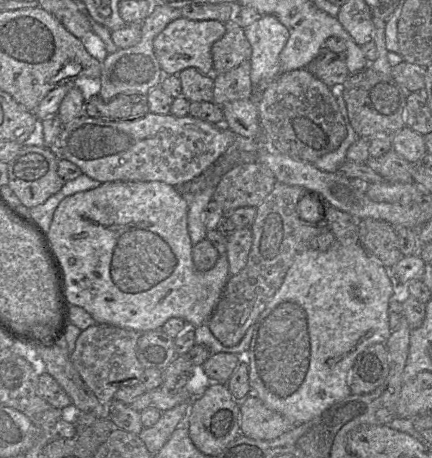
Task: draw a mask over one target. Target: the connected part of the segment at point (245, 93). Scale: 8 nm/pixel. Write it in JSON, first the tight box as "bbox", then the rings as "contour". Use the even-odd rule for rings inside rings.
{"bbox":[213,60,253,107],"contour":[[[249,60],[243,61],[239,66],[227,72],[213,74],[213,81],[213,102],[220,107],[226,102],[249,99],[253,96],[253,85],[250,80]]]}

